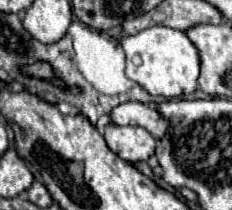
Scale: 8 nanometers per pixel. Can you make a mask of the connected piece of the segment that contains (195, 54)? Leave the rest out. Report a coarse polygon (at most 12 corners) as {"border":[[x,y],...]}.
{"border":[[155,25],[123,35],[127,77],[161,97],[197,89],[199,51]]}

